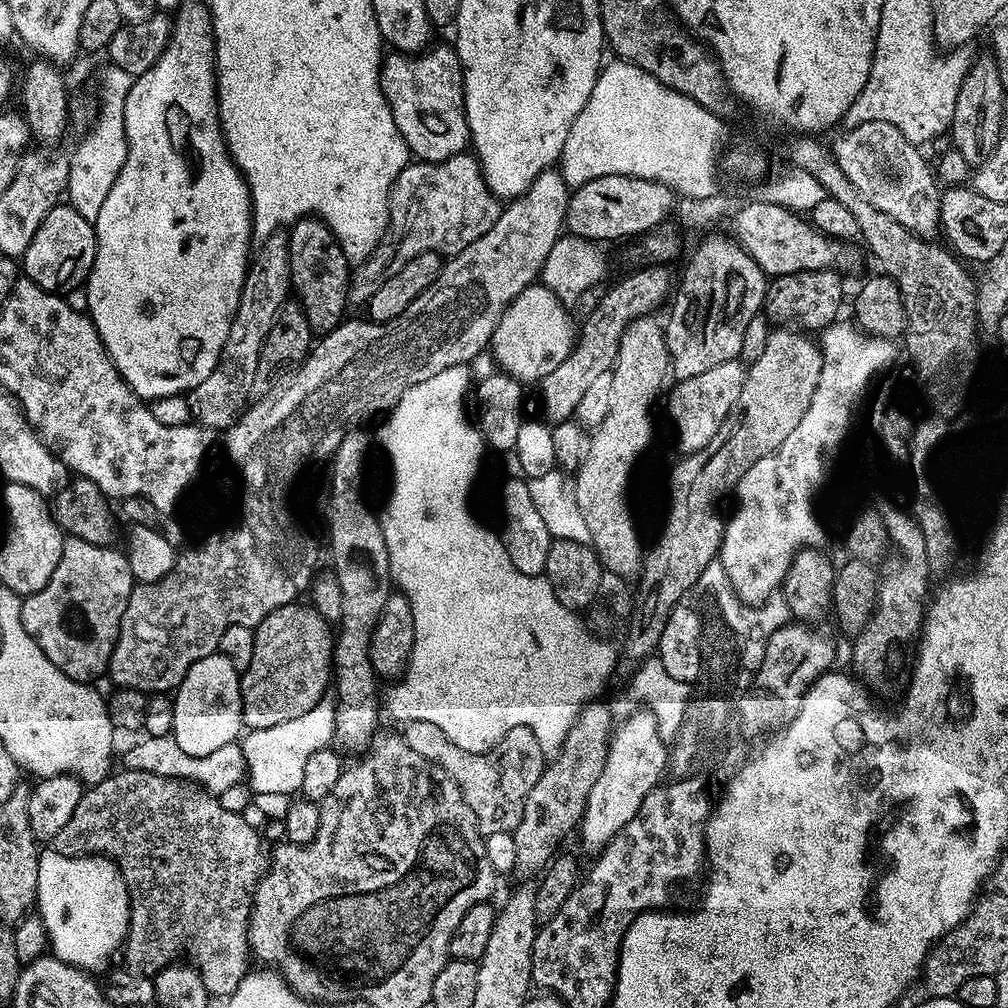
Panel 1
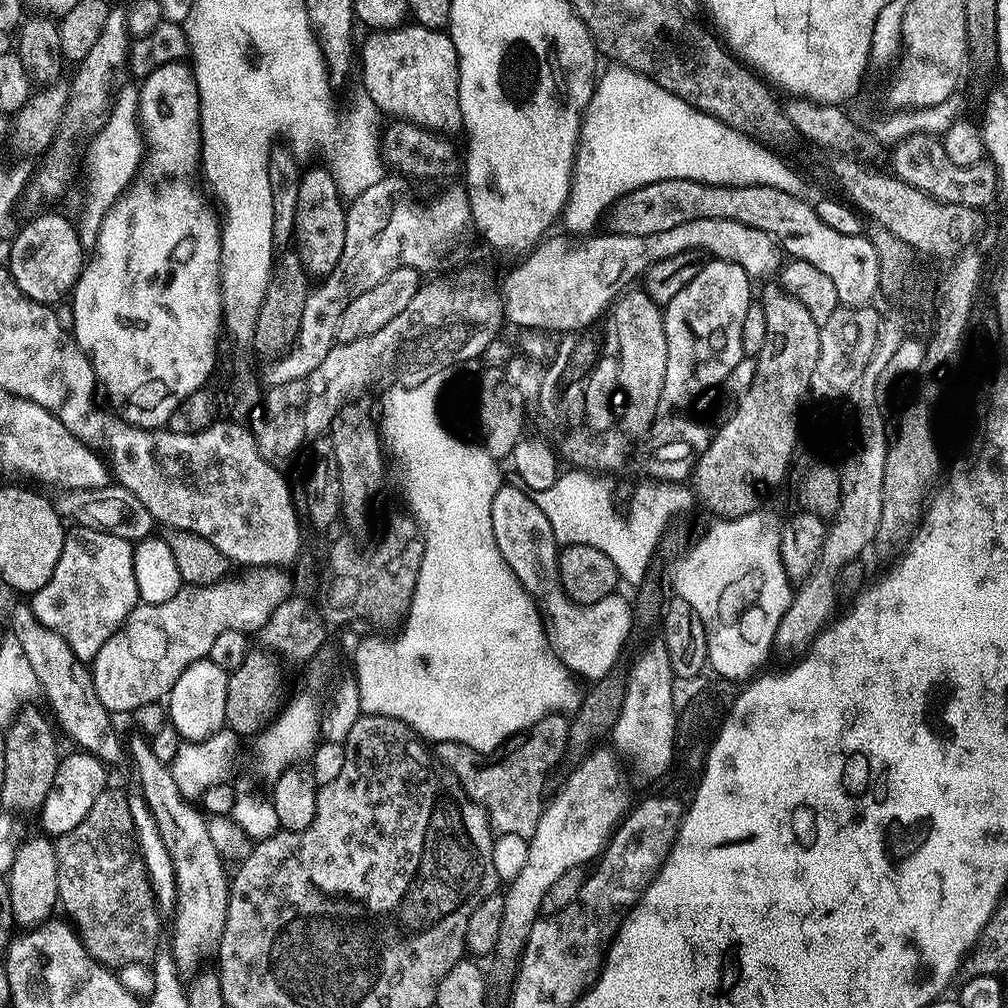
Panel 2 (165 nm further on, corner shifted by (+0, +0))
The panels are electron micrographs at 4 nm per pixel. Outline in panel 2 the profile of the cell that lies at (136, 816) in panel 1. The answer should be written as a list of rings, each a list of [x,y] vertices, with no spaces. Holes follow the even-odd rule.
[[[105,789],[94,800],[86,818],[74,830],[57,837],[55,845],[59,903],[77,926],[87,952],[113,970],[132,962],[151,961],[162,944],[158,938],[162,916],[153,898],[140,847],[136,845],[136,827],[130,818],[127,795]]]

